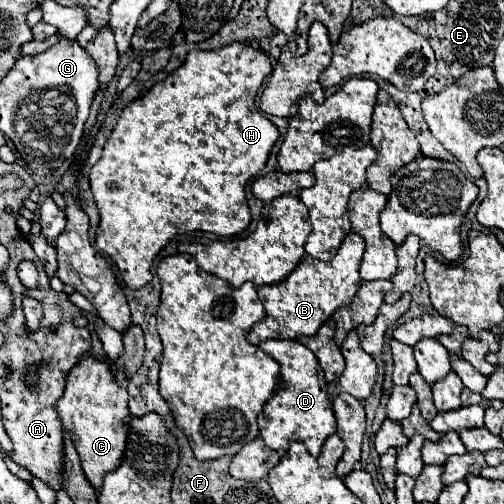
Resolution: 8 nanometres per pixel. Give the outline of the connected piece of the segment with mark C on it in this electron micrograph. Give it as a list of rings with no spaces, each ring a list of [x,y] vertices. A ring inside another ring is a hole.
[[[88,355],[66,377],[66,391],[58,401],[58,417],[64,431],[68,431],[72,437],[86,479],[96,491],[100,491],[104,475],[120,465],[128,445],[130,429],[126,423],[130,419],[130,411],[126,387],[114,379],[104,361],[96,361],[92,355]]]

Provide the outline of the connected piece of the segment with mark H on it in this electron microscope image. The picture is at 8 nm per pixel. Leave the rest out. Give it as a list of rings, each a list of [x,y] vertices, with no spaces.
[[[232,43],[226,45],[218,51],[190,51],[186,63],[176,69],[174,73],[170,73],[164,81],[156,83],[142,99],[134,99],[132,103],[128,103],[110,135],[110,139],[104,145],[102,157],[100,161],[90,169],[90,189],[96,201],[96,207],[100,211],[100,225],[96,231],[96,245],[100,251],[104,251],[120,269],[122,281],[126,287],[130,289],[140,289],[146,283],[152,281],[152,273],[150,273],[150,265],[154,261],[154,257],[158,255],[158,251],[162,247],[166,247],[176,235],[180,233],[192,233],[192,231],[206,231],[206,233],[214,233],[222,238],[231,238],[238,233],[242,233],[248,225],[250,225],[250,209],[246,205],[246,195],[244,195],[244,185],[250,177],[254,177],[256,173],[260,173],[266,165],[266,159],[270,155],[270,149],[274,147],[274,143],[278,141],[278,129],[274,123],[270,123],[254,105],[254,97],[258,87],[262,85],[262,81],[266,79],[266,75],[270,75],[270,61],[268,55],[264,51],[254,51],[248,43]]]

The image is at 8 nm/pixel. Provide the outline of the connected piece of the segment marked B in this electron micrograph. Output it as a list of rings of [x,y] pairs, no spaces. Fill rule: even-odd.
[[[352,231],[344,237],[332,261],[320,261],[316,257],[306,255],[298,263],[294,273],[290,273],[284,281],[258,287],[258,297],[264,303],[266,317],[248,331],[248,343],[256,345],[266,339],[298,339],[316,333],[320,325],[328,321],[338,307],[348,305],[352,297],[358,293],[362,283],[358,267],[362,263],[364,247],[364,239]]]

